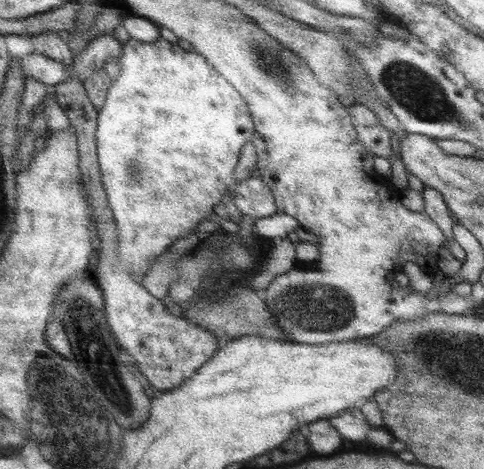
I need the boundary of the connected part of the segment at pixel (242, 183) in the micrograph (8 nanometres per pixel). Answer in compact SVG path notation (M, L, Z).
M260 177L234 181L232 187L235 190L233 200L243 216L250 216L255 221L278 211L271 188Z

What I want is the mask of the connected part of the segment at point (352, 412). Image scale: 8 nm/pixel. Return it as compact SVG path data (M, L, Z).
M359 406L340 412L338 416L328 418L328 422L334 426L334 430L340 436L354 442L367 440L370 429L374 428L374 425L368 422Z

